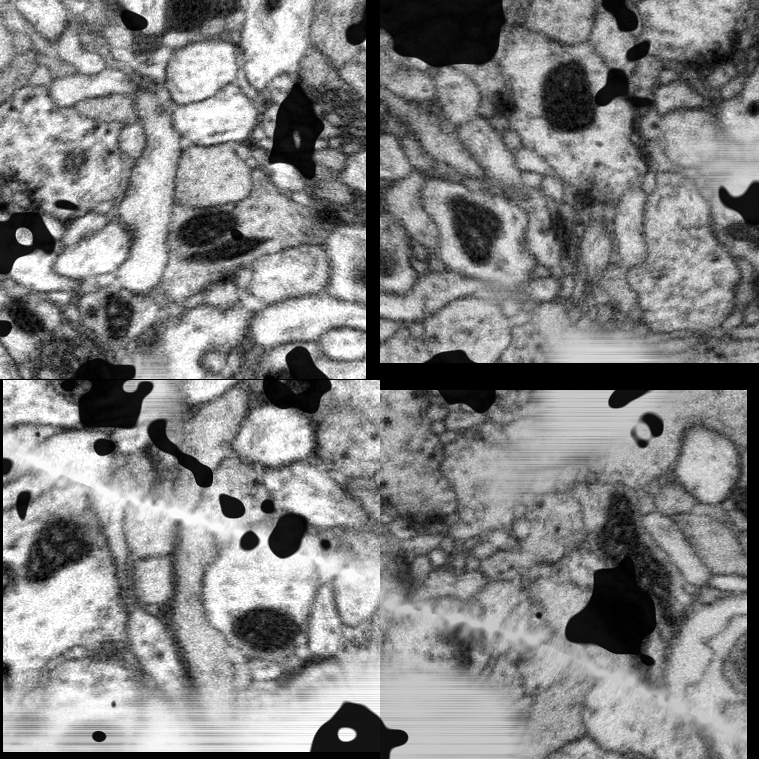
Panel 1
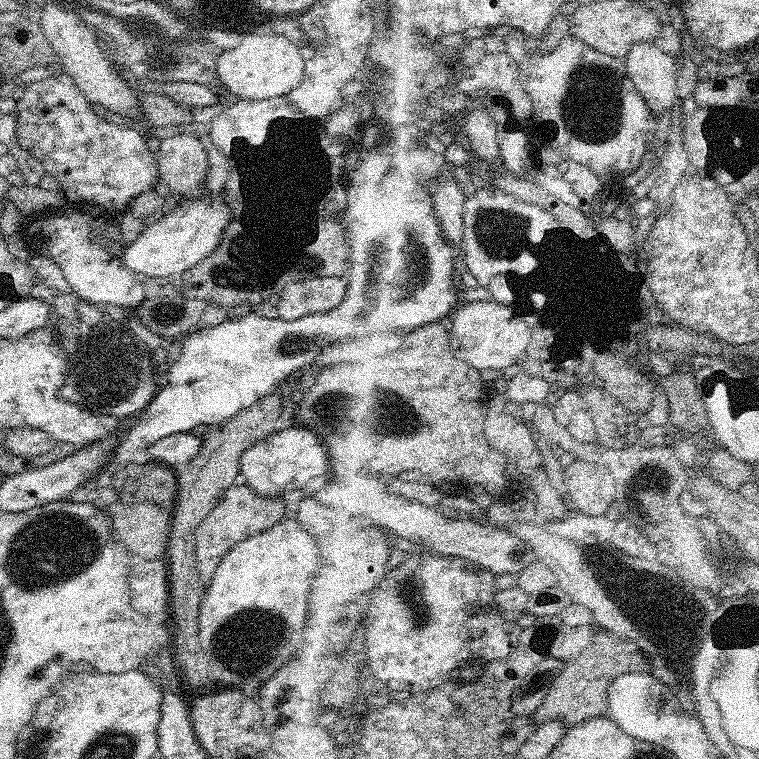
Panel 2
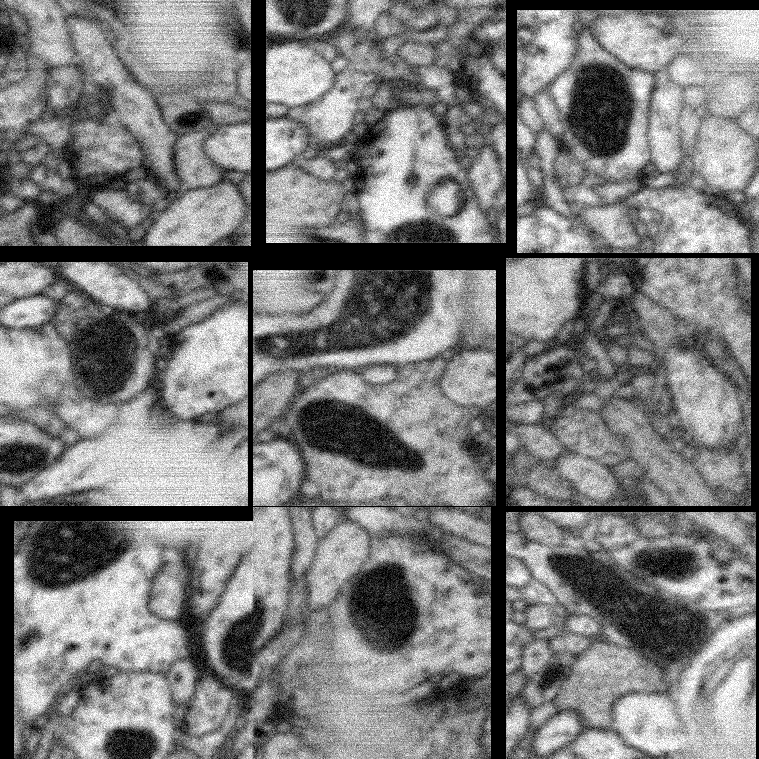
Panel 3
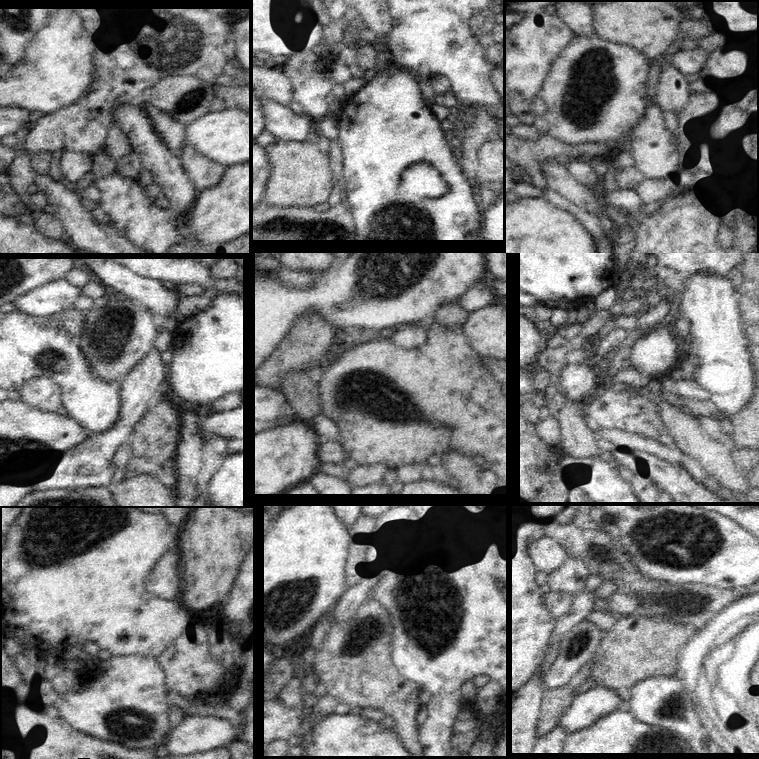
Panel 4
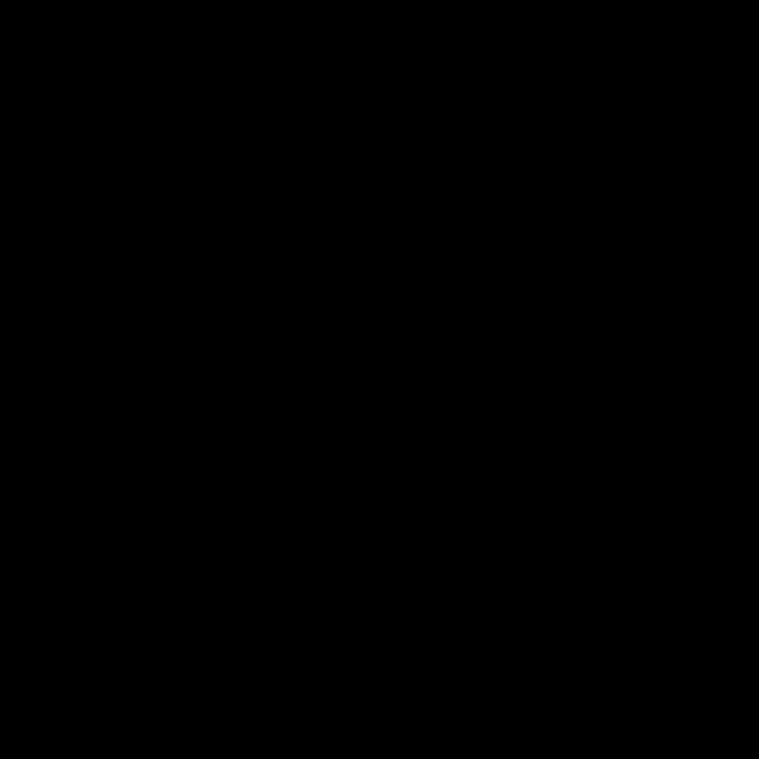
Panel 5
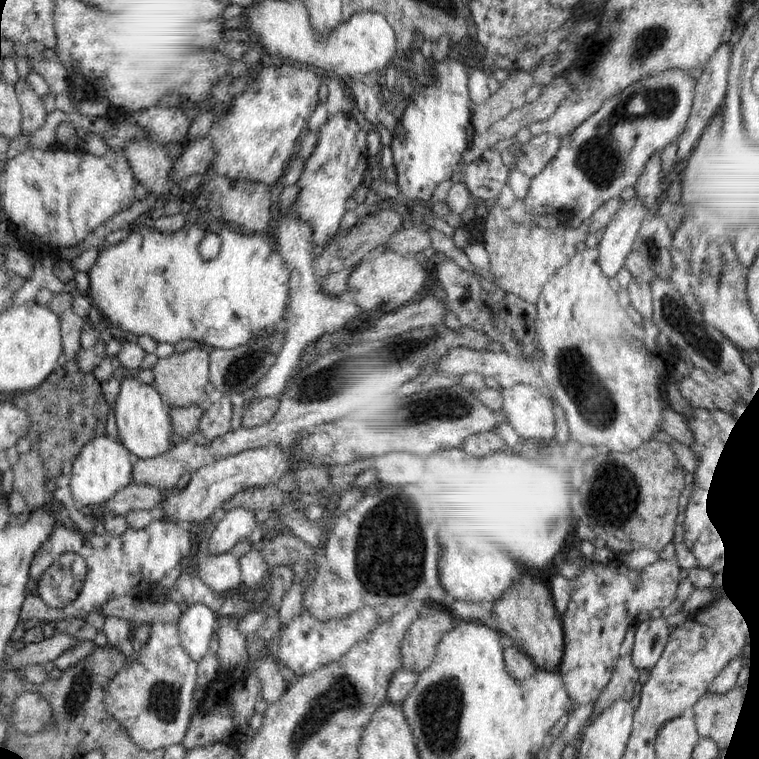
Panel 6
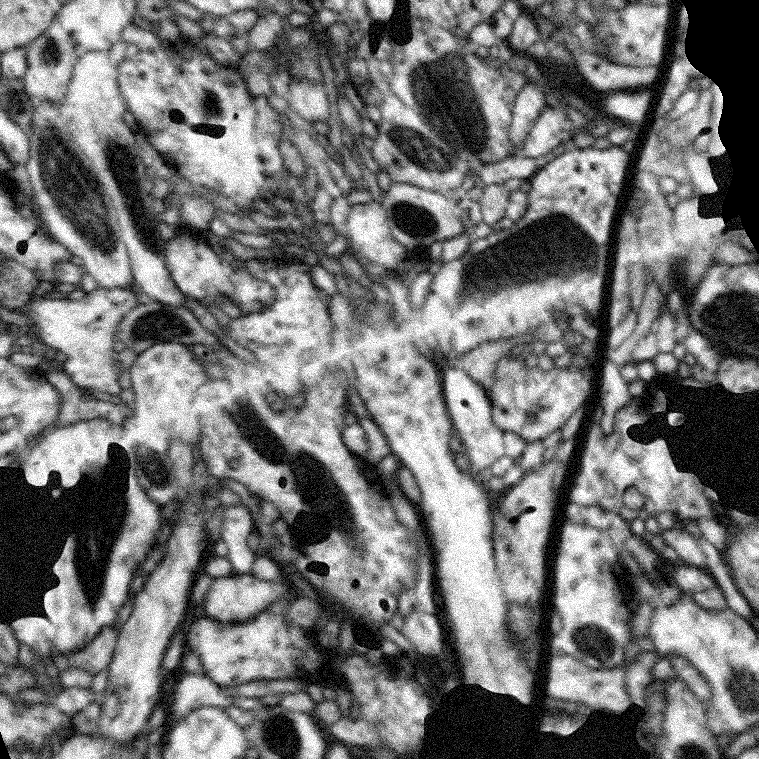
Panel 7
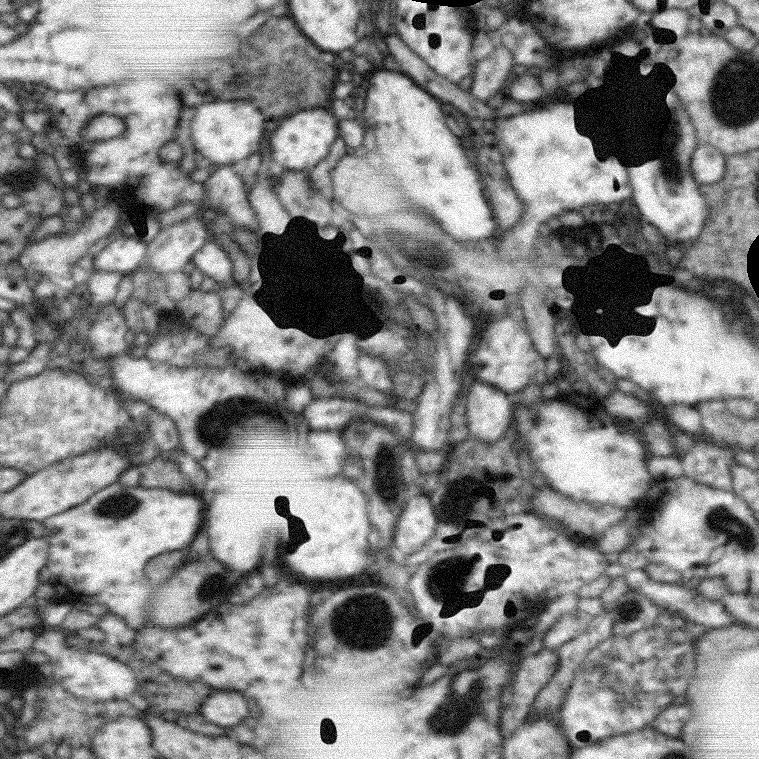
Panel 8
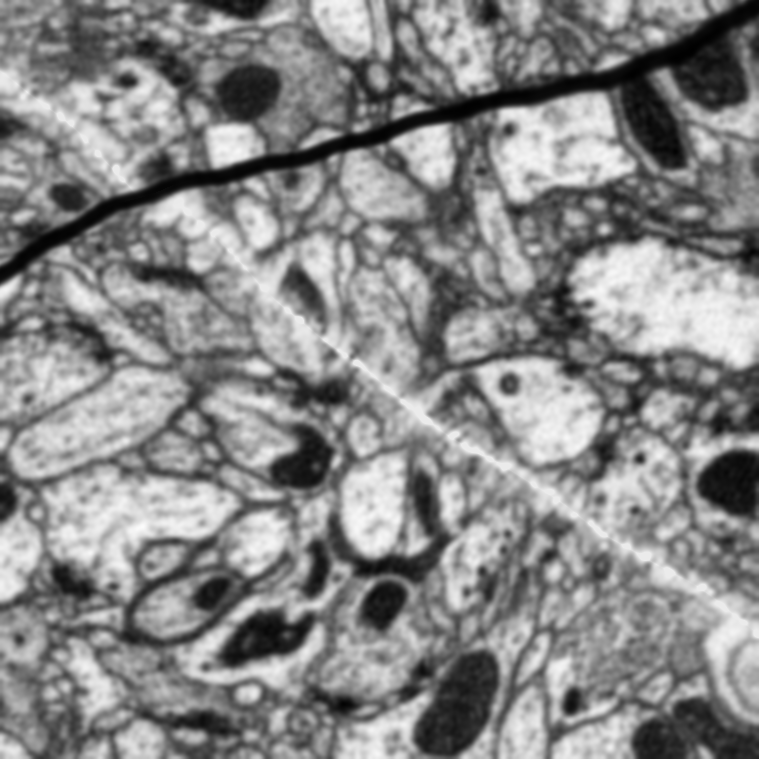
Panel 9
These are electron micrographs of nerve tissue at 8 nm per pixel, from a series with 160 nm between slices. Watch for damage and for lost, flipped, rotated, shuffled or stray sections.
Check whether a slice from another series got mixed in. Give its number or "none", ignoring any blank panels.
7

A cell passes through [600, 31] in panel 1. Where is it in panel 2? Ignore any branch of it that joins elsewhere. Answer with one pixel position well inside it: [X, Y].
[653, 73]

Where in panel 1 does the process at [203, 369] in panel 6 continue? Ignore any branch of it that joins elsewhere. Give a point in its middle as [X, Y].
[213, 175]

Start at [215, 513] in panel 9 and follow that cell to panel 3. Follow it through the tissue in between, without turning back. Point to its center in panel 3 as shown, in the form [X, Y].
[81, 587]

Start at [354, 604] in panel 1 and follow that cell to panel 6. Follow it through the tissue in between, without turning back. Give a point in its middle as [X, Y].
[531, 413]

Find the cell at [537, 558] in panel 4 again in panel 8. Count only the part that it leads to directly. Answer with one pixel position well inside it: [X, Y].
[709, 613]

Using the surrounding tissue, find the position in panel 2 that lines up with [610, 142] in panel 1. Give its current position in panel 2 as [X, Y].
[636, 154]

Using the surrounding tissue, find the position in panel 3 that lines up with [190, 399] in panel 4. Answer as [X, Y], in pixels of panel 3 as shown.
[192, 399]

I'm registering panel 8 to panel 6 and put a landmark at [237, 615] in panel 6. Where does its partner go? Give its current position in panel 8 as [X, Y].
[128, 307]

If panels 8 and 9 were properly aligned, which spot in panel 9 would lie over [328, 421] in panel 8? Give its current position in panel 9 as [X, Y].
[360, 420]

